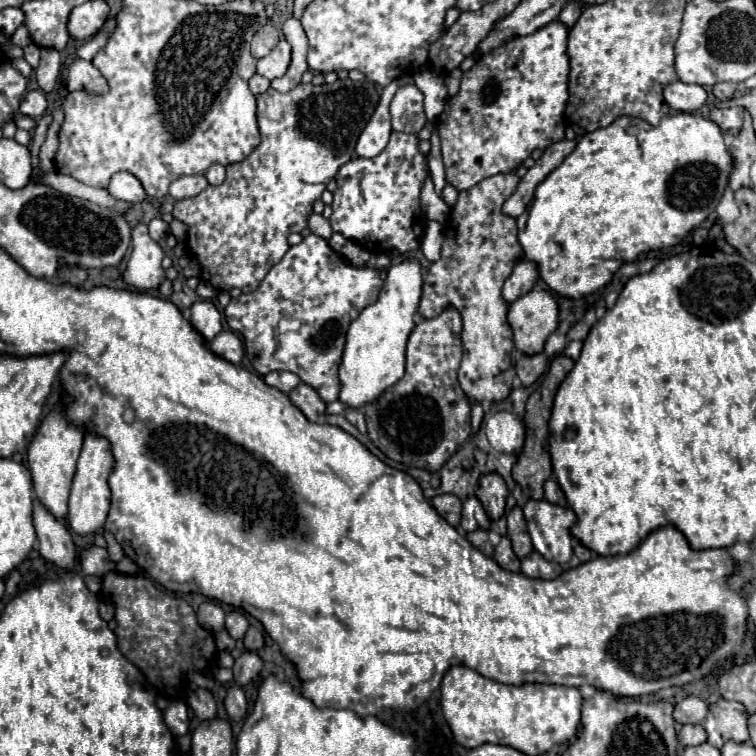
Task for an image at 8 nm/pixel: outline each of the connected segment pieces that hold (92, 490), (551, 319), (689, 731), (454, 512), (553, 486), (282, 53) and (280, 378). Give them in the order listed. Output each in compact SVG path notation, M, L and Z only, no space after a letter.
M84 435L84 445L82 453L76 465L76 475L72 481L70 489L70 499L68 499L68 523L74 533L78 535L94 535L98 529L104 527L108 509L110 509L110 487L108 487L108 475L114 467L112 455L110 455L110 445L104 437L96 435Z
M530 291L510 305L506 319L512 327L512 341L516 349L524 355L536 355L542 351L548 335L554 333L558 327L558 305L548 291Z
M684 725L678 733L682 745L700 745L706 741L706 731L702 725Z
M436 495L434 499L430 499L430 503L452 527L458 527L462 501L456 495Z
M548 479L548 481L544 483L544 497L546 497L548 501L556 503L556 505L568 505L568 503L566 503L566 497L564 497L564 493L562 493L562 489L560 489L560 485L556 483L556 479Z
M280 39L280 43L272 49L270 55L258 59L256 73L266 79L282 77L288 69L288 61L290 61L290 45L286 39Z
M272 371L264 377L264 381L270 385L270 387L276 387L280 389L282 393L290 393L298 383L300 383L300 377L296 377L294 373L290 371Z

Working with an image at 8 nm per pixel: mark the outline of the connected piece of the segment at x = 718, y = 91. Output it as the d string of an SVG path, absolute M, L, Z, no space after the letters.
M716 83L716 85L714 85L714 95L716 95L720 101L732 99L734 93L736 93L736 85L734 85L734 83Z

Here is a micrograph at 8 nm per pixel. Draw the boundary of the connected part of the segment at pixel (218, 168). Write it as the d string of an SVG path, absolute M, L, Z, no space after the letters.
M214 163L208 171L206 171L206 179L210 185L220 185L224 181L224 173L226 173L226 167L220 165L220 163Z

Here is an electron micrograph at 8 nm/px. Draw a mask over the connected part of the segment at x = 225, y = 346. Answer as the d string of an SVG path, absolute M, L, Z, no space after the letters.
M222 331L222 333L218 333L218 335L210 341L210 349L212 349L216 355L224 357L226 361L230 361L230 363L234 363L234 365L238 365L240 359L242 359L242 355L244 355L244 345L242 345L242 341L236 337L236 333L232 333L232 331Z

